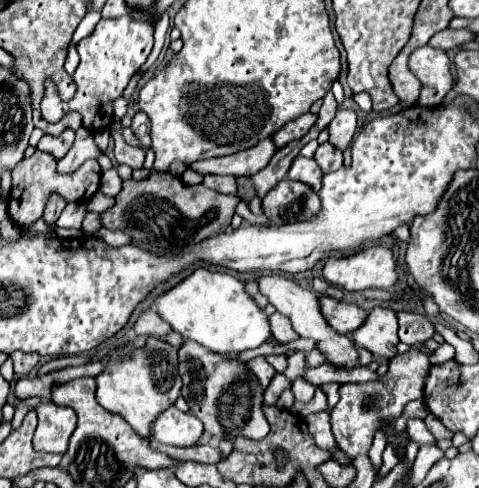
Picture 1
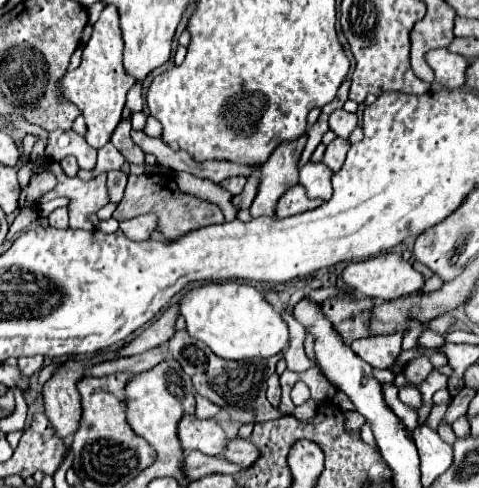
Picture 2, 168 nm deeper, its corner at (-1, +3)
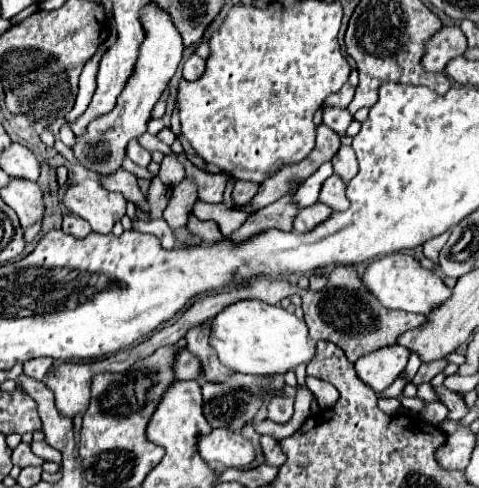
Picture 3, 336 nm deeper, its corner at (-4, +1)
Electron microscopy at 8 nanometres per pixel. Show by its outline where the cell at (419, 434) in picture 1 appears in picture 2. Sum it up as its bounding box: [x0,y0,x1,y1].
[399,387,421,409]

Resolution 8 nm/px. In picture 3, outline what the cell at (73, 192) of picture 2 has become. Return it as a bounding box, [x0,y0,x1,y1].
[62,181,126,233]

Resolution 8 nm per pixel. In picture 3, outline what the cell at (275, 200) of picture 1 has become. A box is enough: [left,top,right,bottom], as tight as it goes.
[294,203,330,231]

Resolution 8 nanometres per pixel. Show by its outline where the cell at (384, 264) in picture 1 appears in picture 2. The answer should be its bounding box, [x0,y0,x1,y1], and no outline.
[343,251,425,301]

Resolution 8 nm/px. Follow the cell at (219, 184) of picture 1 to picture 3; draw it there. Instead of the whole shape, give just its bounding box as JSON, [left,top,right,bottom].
[232,181,258,207]

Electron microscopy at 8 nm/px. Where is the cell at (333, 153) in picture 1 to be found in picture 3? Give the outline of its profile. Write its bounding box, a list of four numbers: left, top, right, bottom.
[332,145,358,181]

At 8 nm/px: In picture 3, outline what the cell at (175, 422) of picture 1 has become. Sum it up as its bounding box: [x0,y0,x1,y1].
[198,429,254,467]

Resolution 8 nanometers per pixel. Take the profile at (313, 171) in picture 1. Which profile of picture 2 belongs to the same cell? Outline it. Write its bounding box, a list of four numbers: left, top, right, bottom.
[299,163,333,201]

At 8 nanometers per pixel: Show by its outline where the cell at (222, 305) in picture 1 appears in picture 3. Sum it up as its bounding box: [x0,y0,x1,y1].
[208,299,314,375]

